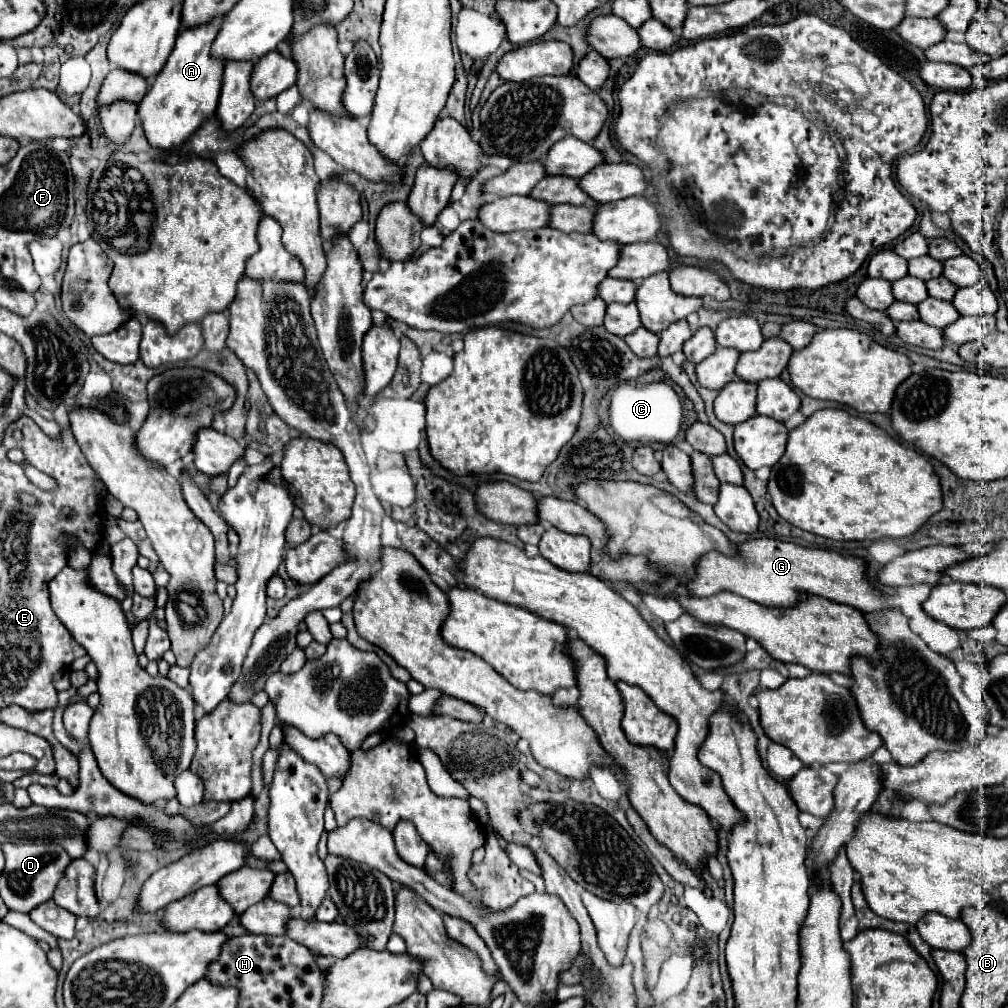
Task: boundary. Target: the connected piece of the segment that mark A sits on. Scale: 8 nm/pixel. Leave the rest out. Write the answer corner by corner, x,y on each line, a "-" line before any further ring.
213,20
209,24
199,24
179,32
177,44
163,70
153,78
149,92
139,102
139,116
151,146
161,150
181,146
215,112
225,66
223,60
211,56
211,44
219,28
219,20

